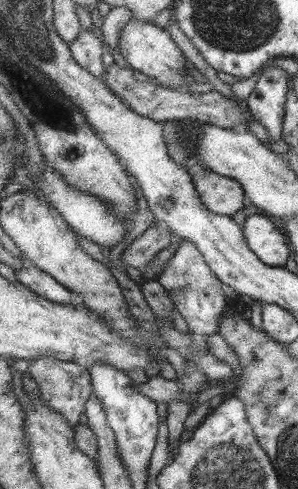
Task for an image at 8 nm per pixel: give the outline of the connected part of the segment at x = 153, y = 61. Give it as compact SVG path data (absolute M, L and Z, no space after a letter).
M130 20L121 30L118 51L131 69L157 80L162 87L186 90L186 84L194 82L193 79L189 78L189 72L183 66L185 60L183 53L171 40L169 33L165 28L157 27L151 22Z

